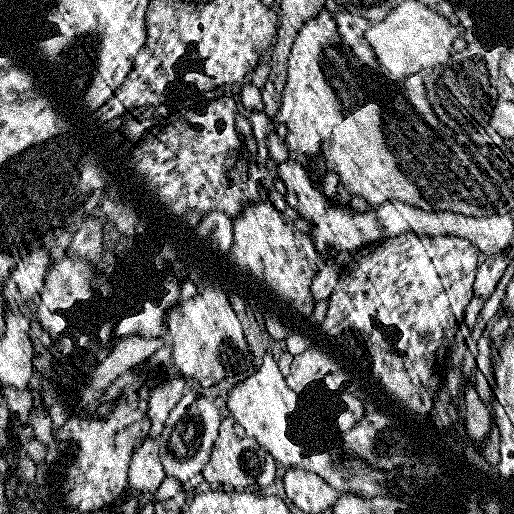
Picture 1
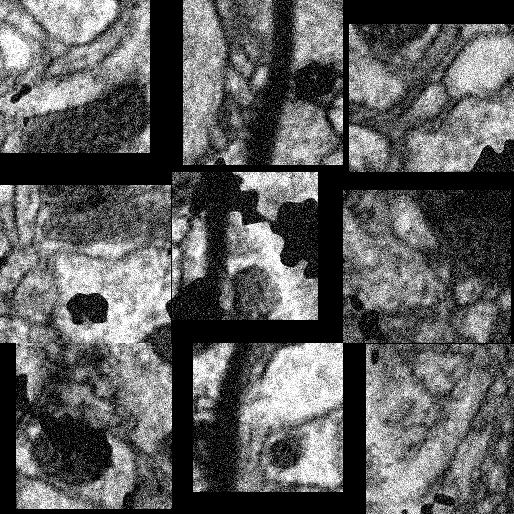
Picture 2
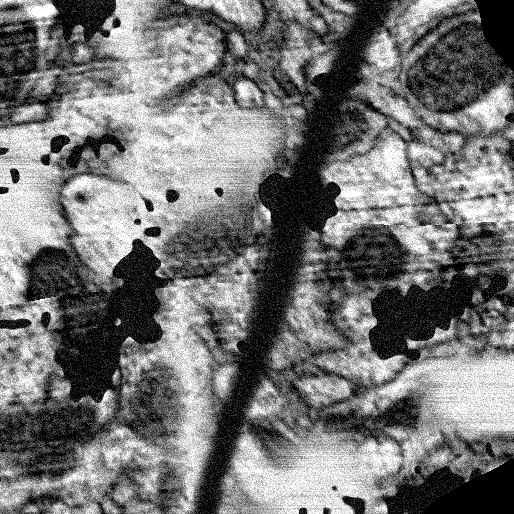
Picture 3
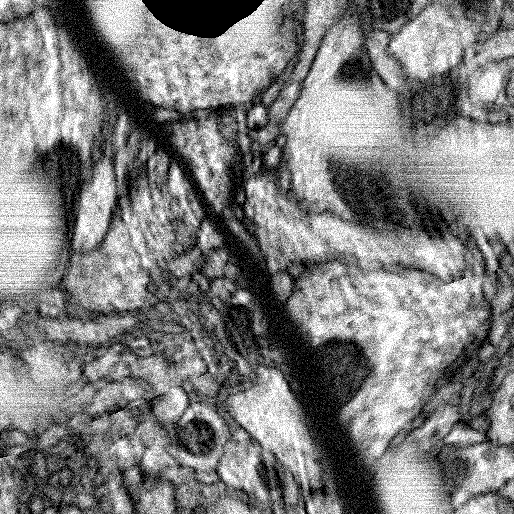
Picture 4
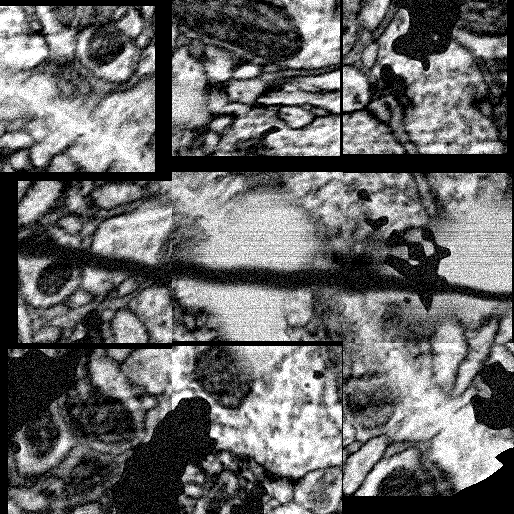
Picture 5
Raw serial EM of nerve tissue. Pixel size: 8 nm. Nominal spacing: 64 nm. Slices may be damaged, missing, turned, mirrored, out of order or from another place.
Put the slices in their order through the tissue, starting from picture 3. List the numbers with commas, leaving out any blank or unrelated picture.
3, 5, 2, 4, 1

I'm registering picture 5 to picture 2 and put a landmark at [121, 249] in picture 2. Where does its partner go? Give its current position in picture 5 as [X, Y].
[333, 393]

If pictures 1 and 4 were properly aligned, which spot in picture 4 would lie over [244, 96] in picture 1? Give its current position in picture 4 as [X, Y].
[249, 116]

